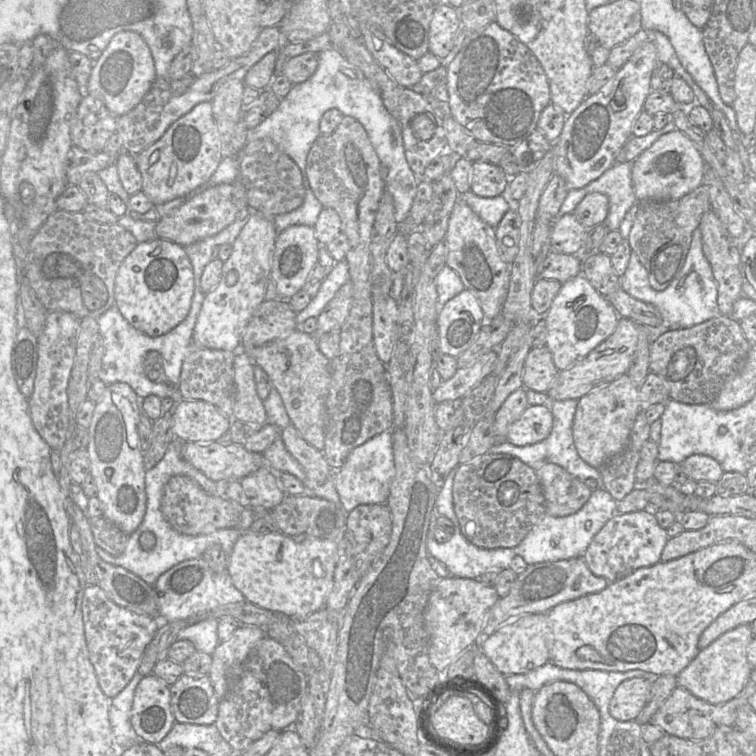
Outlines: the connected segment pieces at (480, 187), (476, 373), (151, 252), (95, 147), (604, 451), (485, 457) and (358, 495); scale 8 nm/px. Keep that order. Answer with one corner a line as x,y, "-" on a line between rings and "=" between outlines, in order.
485,161
472,163
470,191
480,197
501,195
509,182
509,177
495,164
=
492,350
466,367
458,367
456,373
448,380
442,380
441,385
433,391
436,403
461,400
482,380
493,373
497,360
497,350
=
156,238
138,243
122,262
115,279
115,305
137,330
159,337
188,315
194,295
194,273
185,247
=
85,94
71,128
73,148
89,153
103,151
109,138
116,133
116,124
117,116
108,110
100,98
=
628,374
581,397
573,421
573,439
579,456
599,469
609,459
622,453
640,411
639,388
=
485,453
458,467
453,505
461,533
479,548
517,546
546,514
546,501
536,470
510,454
=
387,429
353,449
344,466
341,469
332,470
334,471
322,485
315,489
307,489
307,493
296,495
316,496
335,504
342,503
344,509
349,513
360,504
387,503
396,470
391,430

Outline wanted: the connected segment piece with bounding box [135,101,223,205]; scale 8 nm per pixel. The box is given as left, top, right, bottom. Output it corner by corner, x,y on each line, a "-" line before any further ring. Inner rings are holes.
209,101
197,104
175,121
158,141
135,156
142,176
142,192
154,205
184,197
206,183
222,158
222,141
-
155,151
159,151
159,159
151,163
150,157

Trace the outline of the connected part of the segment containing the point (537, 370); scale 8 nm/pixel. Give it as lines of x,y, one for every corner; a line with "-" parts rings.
546,346
532,347
524,362
523,387
547,393
558,373
549,349

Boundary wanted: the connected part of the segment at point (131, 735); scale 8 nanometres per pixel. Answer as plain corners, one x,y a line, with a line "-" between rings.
137,671
125,688
111,699
109,722
113,742
119,750
143,742
131,725
131,708
136,687
143,678

